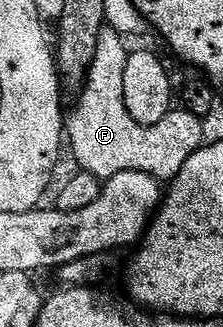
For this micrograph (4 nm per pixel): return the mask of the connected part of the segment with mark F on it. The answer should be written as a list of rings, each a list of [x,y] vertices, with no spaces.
[[[104,30],[100,34],[99,41],[97,42],[96,54],[93,57],[91,68],[87,72],[87,76],[85,81],[83,81],[81,85],[81,91],[83,93],[79,96],[79,101],[75,104],[75,109],[70,109],[69,115],[65,120],[65,136],[69,141],[69,148],[71,144],[71,152],[75,155],[75,160],[79,163],[78,167],[82,169],[82,171],[88,172],[89,174],[93,174],[97,177],[100,182],[108,180],[109,178],[113,178],[117,174],[121,174],[125,170],[137,170],[138,172],[144,172],[145,174],[149,174],[153,177],[154,180],[160,182],[170,182],[174,180],[175,176],[181,170],[181,166],[185,166],[185,162],[189,162],[189,158],[195,151],[199,148],[202,148],[205,143],[205,137],[203,137],[203,125],[204,121],[195,117],[193,114],[184,111],[182,113],[183,117],[183,132],[159,132],[163,130],[152,130],[150,128],[142,128],[140,124],[137,122],[133,122],[133,118],[129,118],[129,110],[125,110],[125,62],[127,61],[127,57],[129,55],[129,47],[127,48],[128,41],[124,39],[123,36],[119,35],[115,31],[112,30]]]

